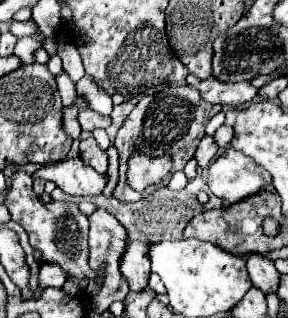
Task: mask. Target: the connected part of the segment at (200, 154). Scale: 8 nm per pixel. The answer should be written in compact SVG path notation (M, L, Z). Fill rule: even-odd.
M205 135L196 150L195 159L200 167L205 167L210 164L219 150L219 146L215 143L212 136Z

